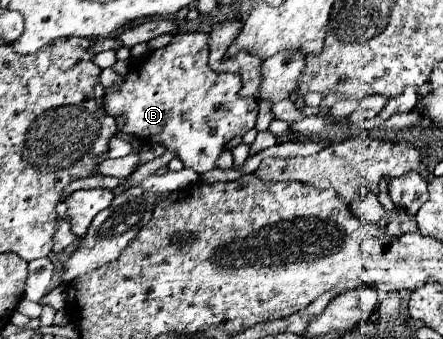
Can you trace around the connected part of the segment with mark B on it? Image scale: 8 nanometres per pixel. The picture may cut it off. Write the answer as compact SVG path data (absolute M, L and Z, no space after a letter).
M178 33L166 47L160 47L156 51L150 53L150 57L146 61L140 63L140 67L132 69L124 83L114 87L106 97L104 97L104 105L106 105L106 113L110 113L112 117L118 117L118 115L124 115L126 117L126 133L134 133L134 137L138 139L144 139L144 141L150 141L150 143L158 143L158 145L164 145L168 151L176 151L178 157L182 159L184 167L190 167L194 169L198 175L206 173L206 171L212 171L216 169L216 159L220 157L224 145L236 137L236 135L244 135L246 131L250 131L256 123L256 115L258 115L258 101L256 99L250 99L250 97L240 97L240 89L242 89L242 81L238 75L234 73L216 73L208 67L208 35L206 33Z

